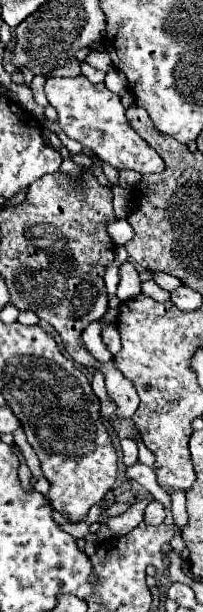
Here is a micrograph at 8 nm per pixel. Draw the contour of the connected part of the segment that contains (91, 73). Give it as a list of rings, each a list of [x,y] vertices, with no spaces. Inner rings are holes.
[[[82,64],[82,76],[86,76],[90,82],[94,82],[94,84],[98,84],[98,82],[104,82],[104,78],[106,78],[106,74],[102,72],[102,70],[96,70],[96,68],[92,68],[90,64]]]

